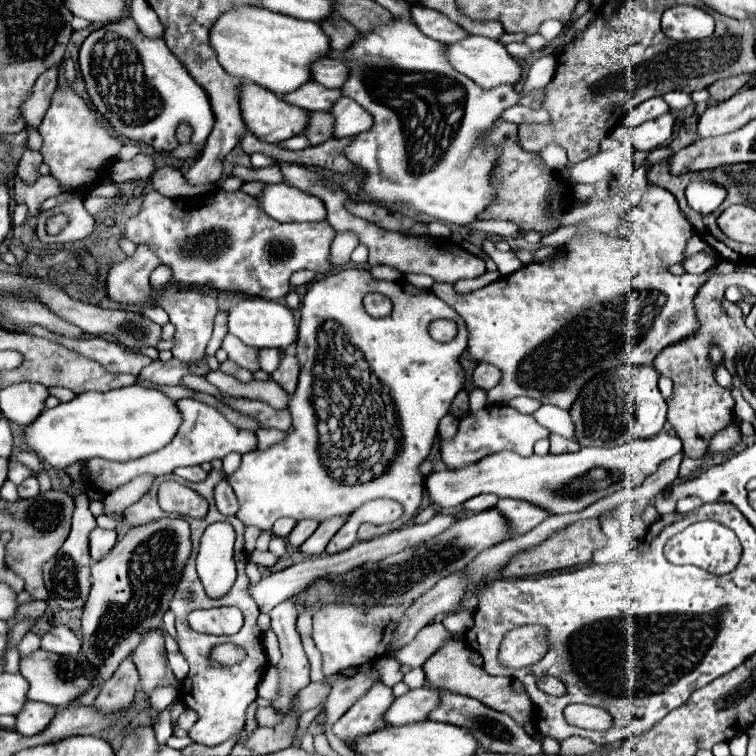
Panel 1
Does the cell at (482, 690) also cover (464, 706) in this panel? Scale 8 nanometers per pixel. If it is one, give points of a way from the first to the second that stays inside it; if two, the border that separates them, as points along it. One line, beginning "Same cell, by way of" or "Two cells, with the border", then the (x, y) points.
Two cells, with the border (443, 689), (477, 699), (486, 707), (500, 712)

